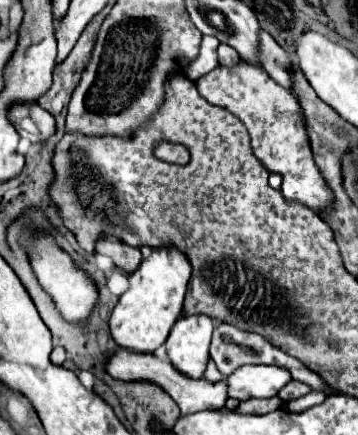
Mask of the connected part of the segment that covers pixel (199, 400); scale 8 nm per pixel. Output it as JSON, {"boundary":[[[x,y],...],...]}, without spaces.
{"boundary":[[[120,350],[116,352],[108,364],[106,364],[106,370],[112,378],[116,380],[148,380],[148,382],[154,382],[158,386],[162,386],[174,400],[176,404],[180,406],[180,412],[182,416],[186,414],[194,414],[194,412],[202,412],[202,410],[216,410],[216,408],[222,408],[228,400],[226,396],[226,380],[220,380],[220,382],[208,382],[206,378],[200,378],[200,380],[194,380],[194,378],[186,378],[186,374],[178,372],[168,360],[160,360],[158,356],[154,354],[142,354],[142,352],[132,352],[132,350]]]}

